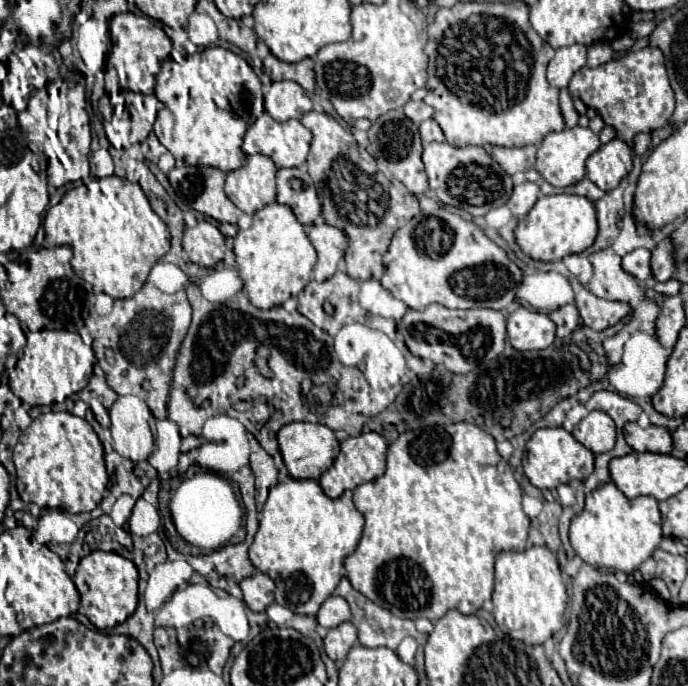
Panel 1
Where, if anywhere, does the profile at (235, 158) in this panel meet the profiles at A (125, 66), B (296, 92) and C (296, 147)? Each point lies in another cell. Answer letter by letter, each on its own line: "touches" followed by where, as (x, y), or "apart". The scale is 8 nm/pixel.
A: touches (157, 74)
B: touches (262, 99)
C: touches (244, 135)

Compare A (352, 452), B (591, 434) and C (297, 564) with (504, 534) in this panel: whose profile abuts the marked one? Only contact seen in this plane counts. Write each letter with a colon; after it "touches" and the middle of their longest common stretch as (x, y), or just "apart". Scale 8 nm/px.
A: touches (381, 474)
B: apart
C: touches (362, 529)

